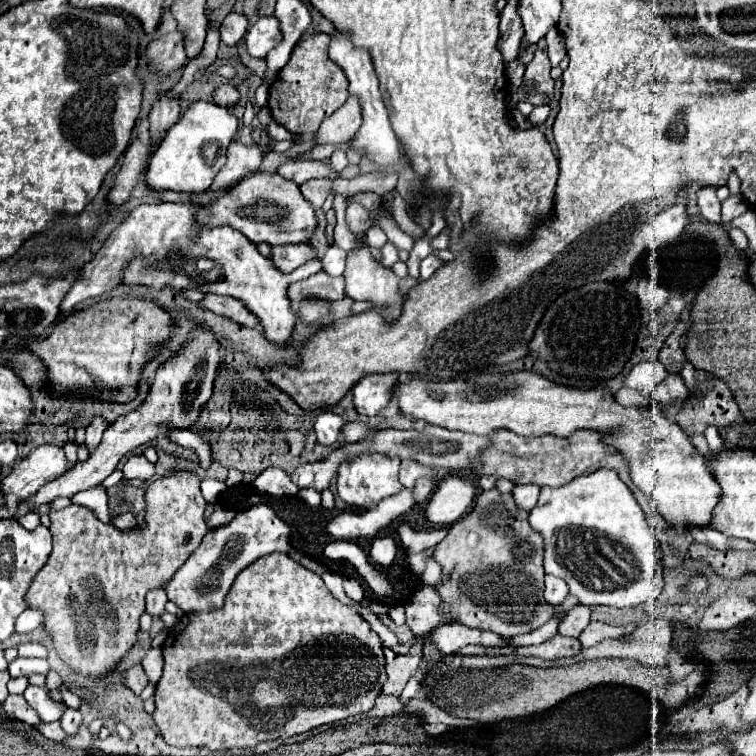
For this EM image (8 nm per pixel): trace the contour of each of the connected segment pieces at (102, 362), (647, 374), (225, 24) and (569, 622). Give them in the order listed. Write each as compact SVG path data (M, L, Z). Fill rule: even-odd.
M110 299L70 313L58 321L42 341L26 343L48 367L48 381L56 393L74 391L82 397L126 403L136 397L140 367L154 345L170 335L174 319L168 311L144 299Z
M654 359L654 361L644 361L644 363L638 363L626 377L624 381L624 387L630 387L630 389L636 389L640 391L644 397L650 397L652 391L656 389L658 383L664 381L664 377L668 375L666 367Z
M228 13L226 19L222 21L222 41L226 45L236 45L244 35L246 35L246 29L248 29L248 21L244 15L240 13Z
M576 605L574 609L567 612L565 618L559 622L558 632L563 636L578 638L582 629L590 621L590 607L586 605Z

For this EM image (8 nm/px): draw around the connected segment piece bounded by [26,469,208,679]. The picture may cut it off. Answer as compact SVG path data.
M174 469L168 475L152 481L146 487L146 515L144 525L120 531L112 523L102 523L92 511L80 505L68 505L50 513L52 553L42 571L32 579L30 591L26 591L28 609L42 609L44 629L53 640L53 647L60 658L74 673L90 679L102 679L110 675L116 665L136 643L138 619L144 613L146 595L152 589L164 589L168 579L186 563L188 555L196 551L204 535L208 533L202 511L206 501L200 495L200 477L188 469Z

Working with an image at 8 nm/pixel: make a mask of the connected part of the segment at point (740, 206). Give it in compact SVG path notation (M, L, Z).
M730 195L726 201L722 201L722 215L720 215L720 223L726 225L732 219L736 219L738 215L742 215L746 209L750 209L750 205L746 203L746 199L742 195Z

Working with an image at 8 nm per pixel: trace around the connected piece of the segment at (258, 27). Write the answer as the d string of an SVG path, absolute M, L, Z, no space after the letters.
M260 17L246 35L246 47L252 57L266 57L282 41L282 29L276 17Z

